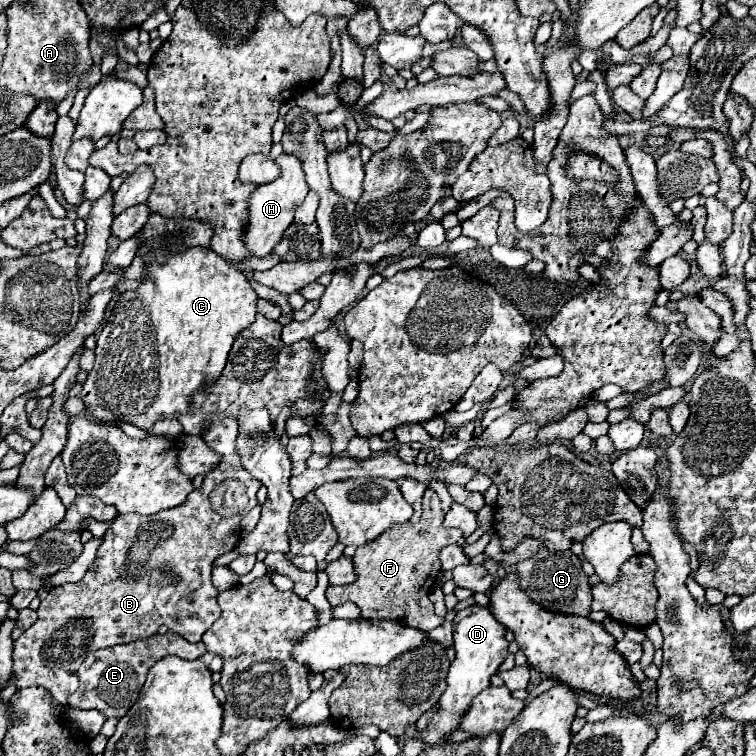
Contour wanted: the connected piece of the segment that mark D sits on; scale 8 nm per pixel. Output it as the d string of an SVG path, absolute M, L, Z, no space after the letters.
M470 606L456 614L454 618L454 648L456 658L450 664L448 676L446 676L446 690L444 696L440 696L438 704L434 706L434 716L428 722L428 728L424 730L424 742L426 744L442 744L446 738L458 728L460 718L464 712L468 712L472 700L476 694L480 694L484 688L490 686L492 674L498 672L498 666L508 656L508 640L504 638L506 626L502 626L488 608L484 606Z

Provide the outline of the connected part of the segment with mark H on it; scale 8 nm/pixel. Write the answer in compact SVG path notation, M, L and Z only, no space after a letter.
M282 152L276 158L276 164L280 166L280 178L276 178L270 184L258 186L250 198L250 218L248 218L246 232L244 232L244 244L248 244L250 252L258 258L268 256L274 250L274 246L280 242L280 236L284 234L284 230L292 224L294 210L300 206L300 202L306 198L306 194L310 190L306 184L306 178L304 178L302 162L294 154Z

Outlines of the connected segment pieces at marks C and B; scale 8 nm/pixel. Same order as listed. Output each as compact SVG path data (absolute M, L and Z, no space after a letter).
M188 248L182 254L166 256L162 264L148 260L146 276L140 280L138 290L128 290L118 296L98 336L94 368L84 382L80 398L88 412L102 422L112 424L114 418L120 418L122 422L150 430L160 416L188 412L192 408L190 396L198 388L214 384L226 366L236 336L252 324L254 316L256 292L252 292L250 282L210 248Z
M212 412L212 416L208 416L208 424L204 424L204 440L214 452L222 456L222 460L216 470L204 476L202 488L194 490L180 508L170 508L152 516L118 516L112 528L104 534L98 556L86 576L76 584L56 586L48 592L38 608L36 624L32 624L18 640L14 640L14 664L10 678L16 680L16 688L32 684L44 686L60 704L66 704L68 696L76 690L78 684L78 666L94 650L148 638L158 630L158 626L168 626L168 630L178 632L180 636L188 638L188 642L200 642L202 634L216 622L216 618L220 618L220 606L216 602L218 590L210 578L214 560L234 550L238 544L242 534L240 520L258 504L256 492L262 486L256 478L252 478L252 474L240 468L240 458L234 450L236 432L238 424L234 416Z

